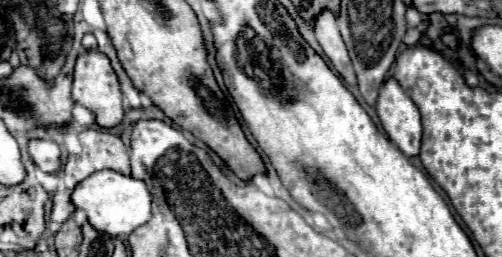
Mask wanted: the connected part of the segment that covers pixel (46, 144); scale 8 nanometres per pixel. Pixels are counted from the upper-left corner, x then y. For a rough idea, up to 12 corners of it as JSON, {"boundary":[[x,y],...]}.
{"boundary":[[30,139],[28,153],[44,173],[60,169],[60,147],[50,139]]}

